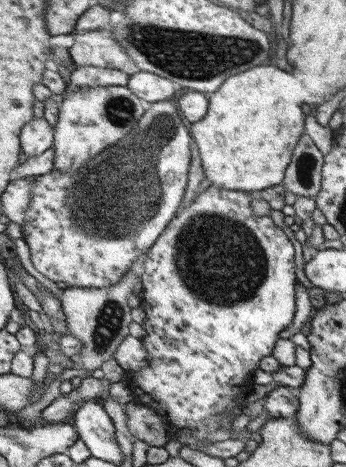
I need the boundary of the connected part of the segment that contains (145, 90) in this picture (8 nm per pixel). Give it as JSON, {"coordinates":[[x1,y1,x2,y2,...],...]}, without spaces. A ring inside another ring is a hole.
{"coordinates":[[142,70,140,73,131,76,128,86,136,92,136,95,149,101,151,105,172,99,178,93,177,89,179,88,177,83,171,79,148,70]]}

